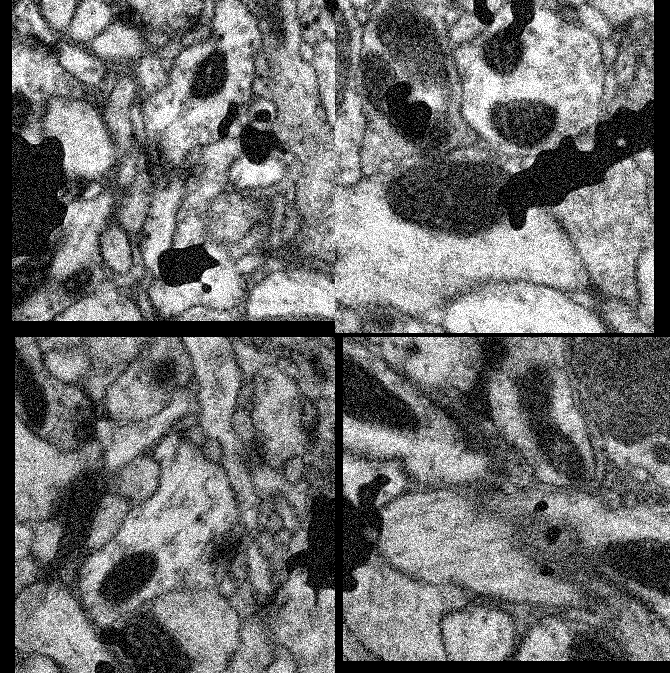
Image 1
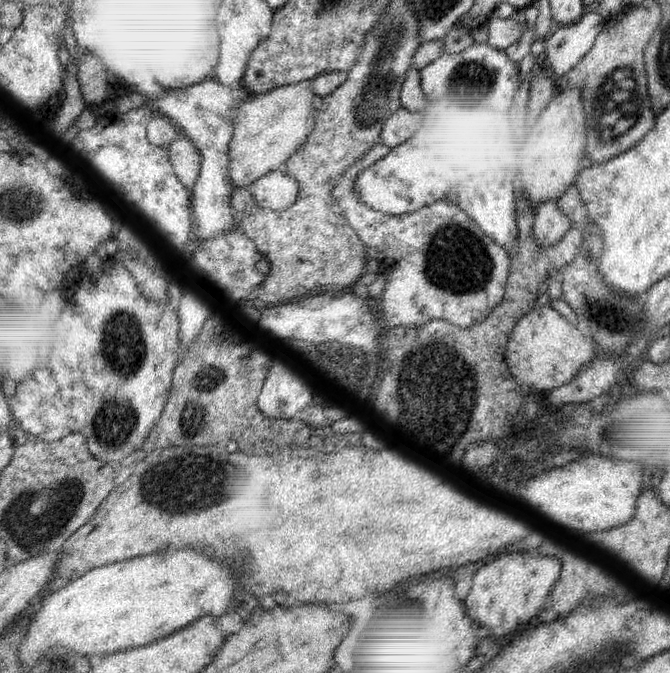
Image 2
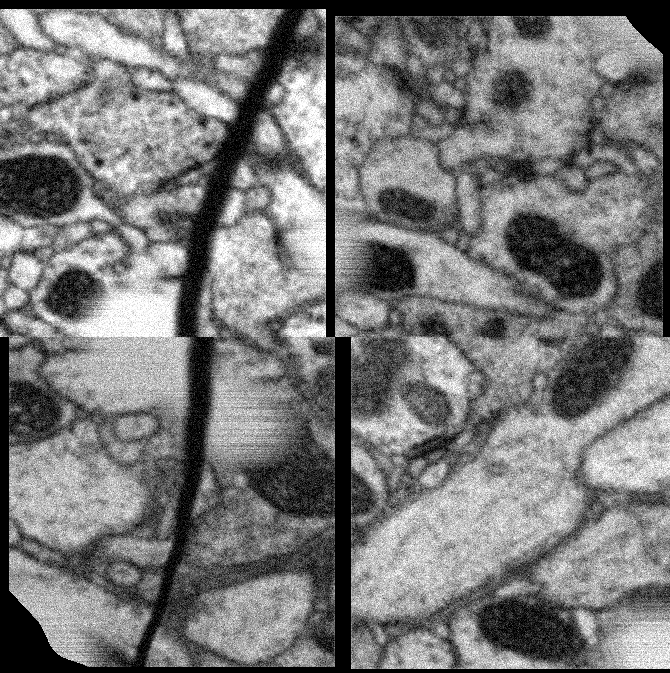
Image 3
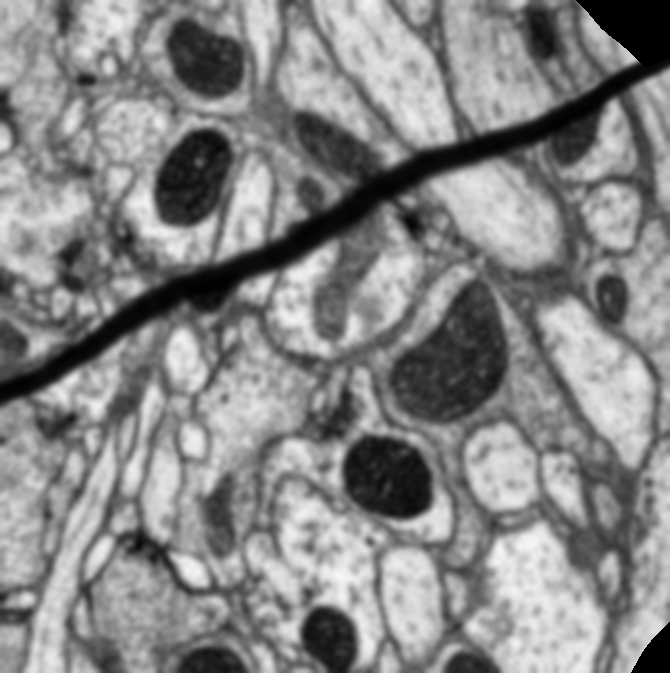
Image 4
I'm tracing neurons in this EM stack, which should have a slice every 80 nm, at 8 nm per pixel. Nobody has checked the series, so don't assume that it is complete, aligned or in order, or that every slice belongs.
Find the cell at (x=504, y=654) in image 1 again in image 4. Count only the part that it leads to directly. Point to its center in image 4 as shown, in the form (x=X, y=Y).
(x=613, y=215)

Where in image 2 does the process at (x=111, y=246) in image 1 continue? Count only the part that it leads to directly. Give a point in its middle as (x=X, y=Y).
(x=551, y=223)

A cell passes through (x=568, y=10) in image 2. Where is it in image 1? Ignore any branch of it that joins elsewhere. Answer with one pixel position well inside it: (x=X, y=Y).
(x=91, y=17)

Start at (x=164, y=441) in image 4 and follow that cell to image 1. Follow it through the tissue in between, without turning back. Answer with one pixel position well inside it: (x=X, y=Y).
(x=30, y=479)

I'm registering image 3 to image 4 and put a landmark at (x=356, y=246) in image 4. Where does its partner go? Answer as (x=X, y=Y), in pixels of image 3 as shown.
(x=412, y=387)

